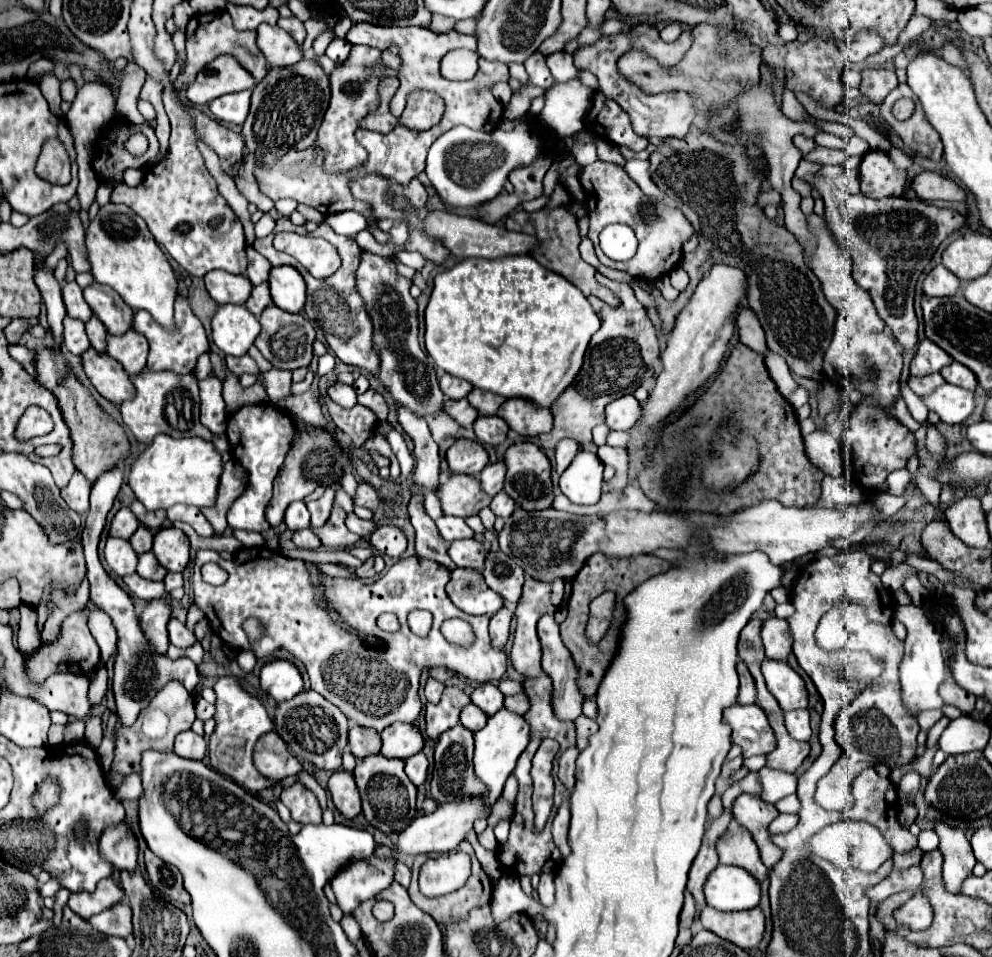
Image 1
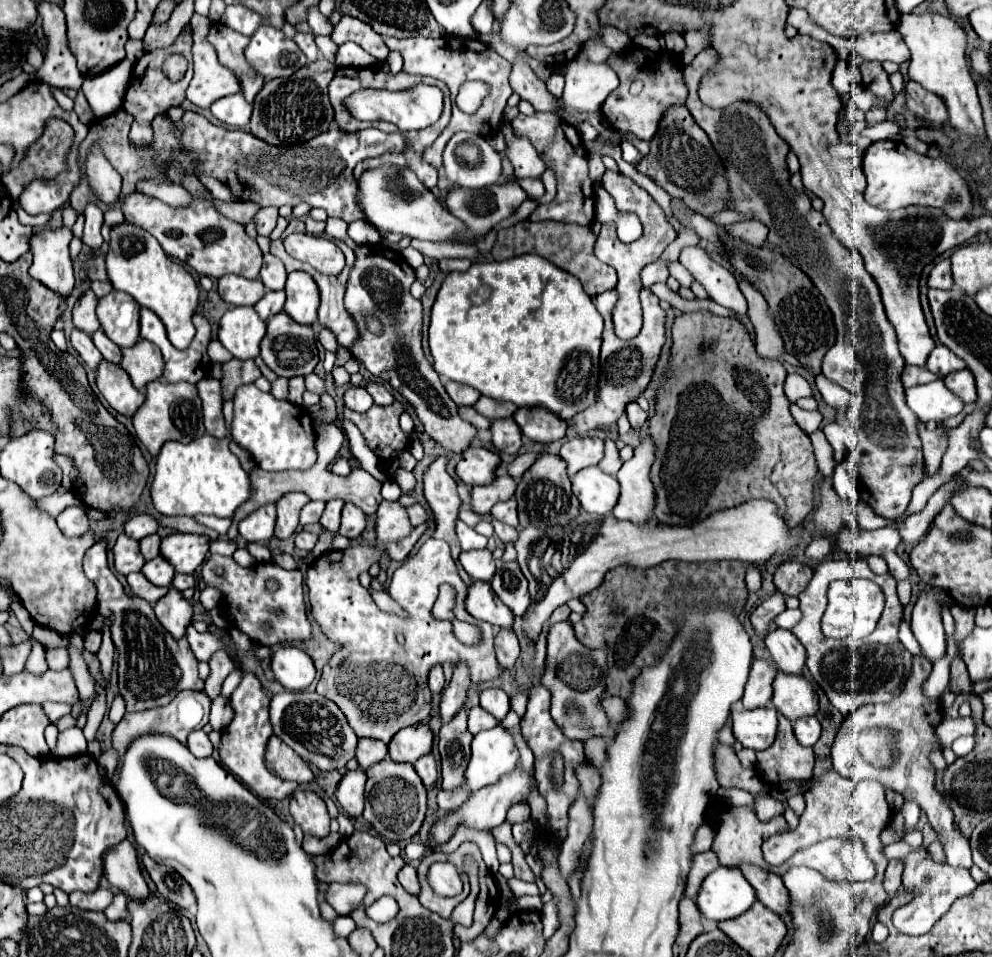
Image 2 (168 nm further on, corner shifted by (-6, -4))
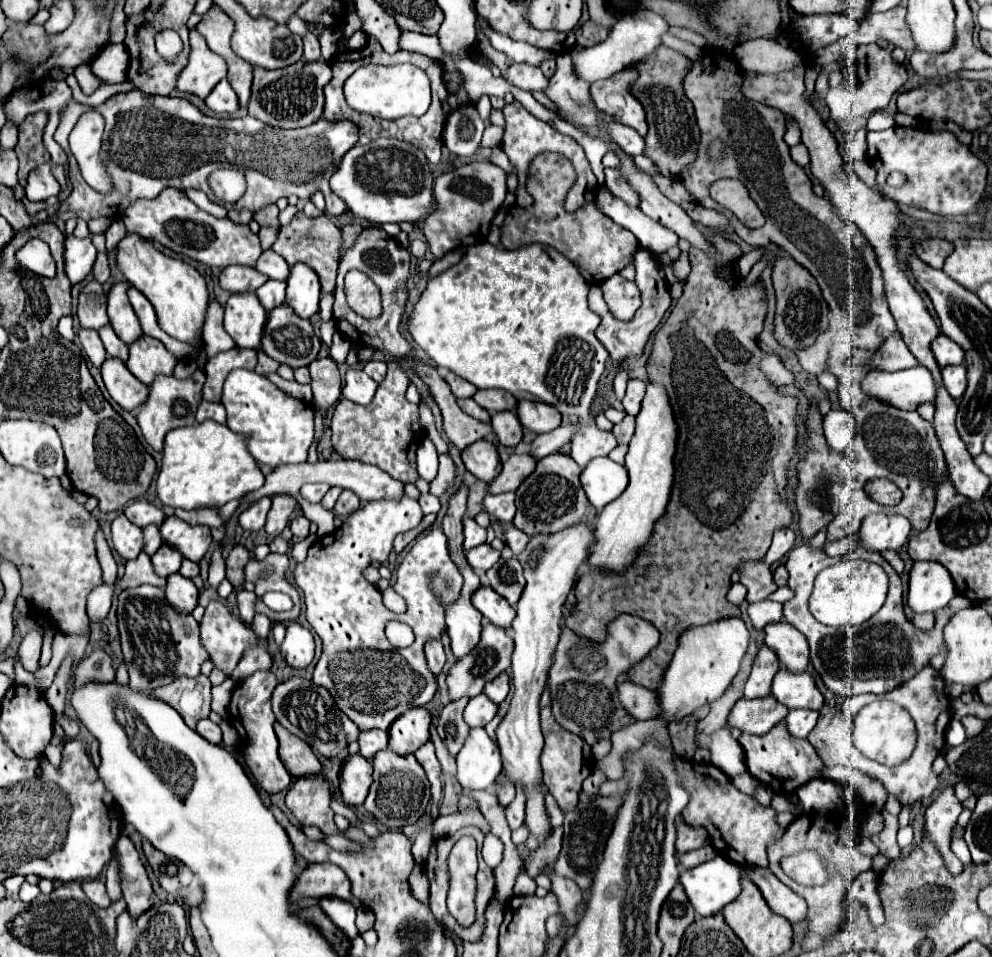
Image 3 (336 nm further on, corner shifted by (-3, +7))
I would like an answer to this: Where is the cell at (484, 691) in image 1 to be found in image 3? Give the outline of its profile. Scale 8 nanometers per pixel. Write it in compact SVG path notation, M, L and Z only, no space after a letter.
M503 672L499 674L495 680L489 682L489 686L485 686L483 690L495 704L501 704L505 700L505 696L509 694L509 674Z

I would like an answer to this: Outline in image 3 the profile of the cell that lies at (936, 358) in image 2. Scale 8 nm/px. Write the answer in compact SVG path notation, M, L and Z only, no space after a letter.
M939 334L939 336L933 340L931 348L933 348L933 354L935 354L935 358L937 358L937 364L939 364L941 368L963 362L963 350L961 350L961 346L959 346L957 342L953 342L951 338L947 338L945 334Z

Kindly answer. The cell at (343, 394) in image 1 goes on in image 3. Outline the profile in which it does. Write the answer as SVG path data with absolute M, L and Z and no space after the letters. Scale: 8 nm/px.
M361 366L349 368L345 374L345 386L343 386L343 396L355 404L363 404L367 406L377 390L377 382L373 378L369 378Z

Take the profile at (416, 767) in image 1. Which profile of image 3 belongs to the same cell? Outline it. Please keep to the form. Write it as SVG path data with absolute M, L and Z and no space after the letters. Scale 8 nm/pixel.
M427 742L427 744L423 744L417 752L415 752L415 758L419 760L419 764L425 768L425 772L427 772L427 778L429 778L429 782L431 782L431 794L433 794L433 798L435 800L441 800L441 764L439 764L439 760L437 760L437 756L435 756L435 746L433 746L433 742Z

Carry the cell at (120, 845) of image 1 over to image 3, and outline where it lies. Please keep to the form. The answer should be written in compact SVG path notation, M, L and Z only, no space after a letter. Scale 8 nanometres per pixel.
M121 836L115 846L115 856L121 864L121 886L127 902L127 912L137 918L153 906L153 888L147 878L145 866L127 836Z

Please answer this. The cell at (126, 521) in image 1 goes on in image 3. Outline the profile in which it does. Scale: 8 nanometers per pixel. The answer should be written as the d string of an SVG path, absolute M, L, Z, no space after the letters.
M139 500L139 502L133 502L125 508L125 516L137 524L139 528L145 528L149 524L155 524L155 526L161 526L163 520L165 520L165 514L163 510L159 510L157 506L153 506L151 502L145 502L145 500Z

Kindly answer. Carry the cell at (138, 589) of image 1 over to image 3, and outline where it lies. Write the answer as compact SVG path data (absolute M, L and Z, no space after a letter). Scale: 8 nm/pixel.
M141 552L135 560L127 562L125 574L123 574L123 578L115 586L121 586L125 590L125 588L141 586L141 584L153 584L153 586L159 586L159 588L165 588L165 584L167 584L165 578L161 578L161 576L157 576L153 572L151 556L145 554L145 552Z

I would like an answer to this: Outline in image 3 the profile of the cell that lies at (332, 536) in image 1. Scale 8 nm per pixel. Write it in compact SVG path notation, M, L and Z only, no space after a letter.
M343 490L341 496L339 496L339 500L337 500L337 504L335 504L335 508L333 508L333 512L335 512L335 516L339 516L339 518L347 518L347 516L349 516L351 512L355 512L359 506L361 506L361 504L359 504L359 496L357 496L355 492L351 492L351 490Z

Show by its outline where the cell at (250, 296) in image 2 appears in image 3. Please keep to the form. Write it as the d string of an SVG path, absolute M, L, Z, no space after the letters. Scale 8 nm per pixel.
M227 266L219 276L219 284L227 292L255 292L265 280L265 274L249 266Z

